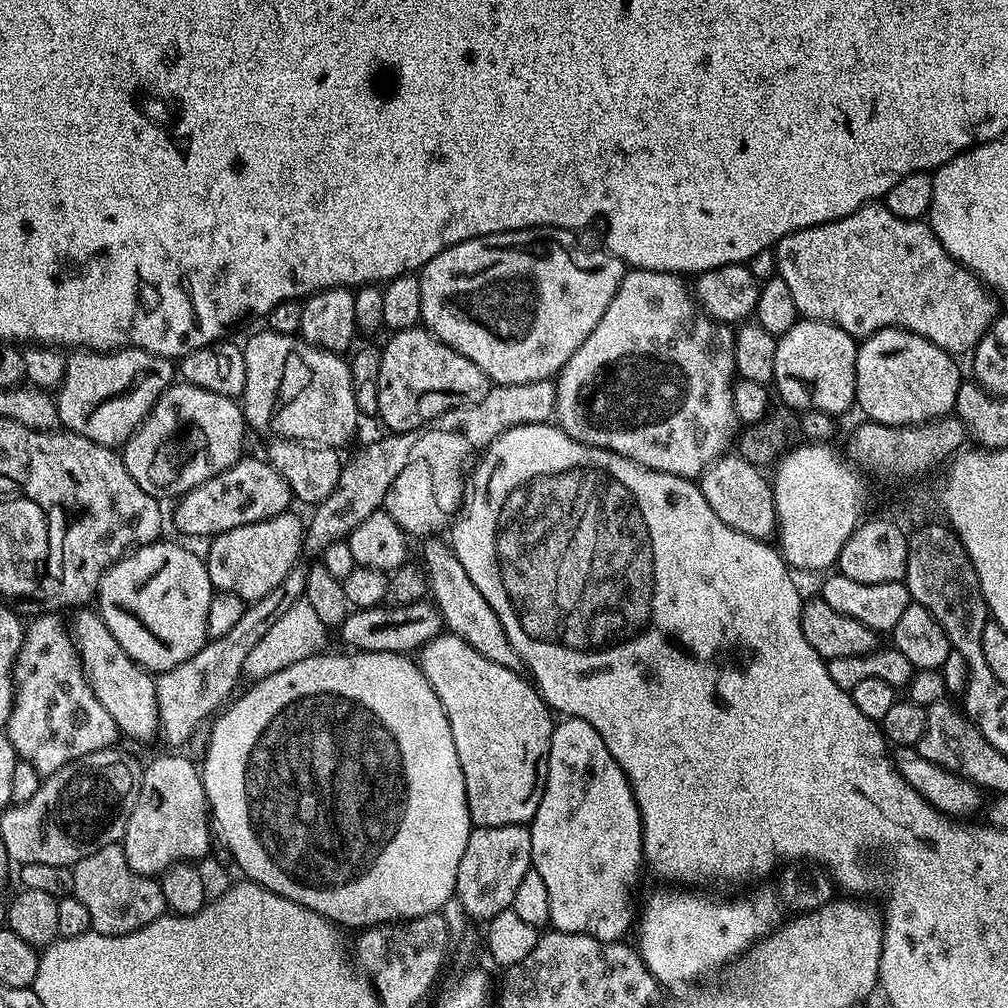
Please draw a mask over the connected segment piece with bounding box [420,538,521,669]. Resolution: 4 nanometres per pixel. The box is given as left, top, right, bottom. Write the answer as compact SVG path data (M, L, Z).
M428 538L421 543L425 544L420 548L420 556L424 559L422 567L426 577L426 592L438 609L443 627L445 624L449 633L462 637L471 648L478 650L478 654L482 654L482 658L490 658L490 662L498 662L498 666L519 669L520 656L514 646L510 646L506 630L502 622L498 622L498 614L494 614L490 602L478 594L478 586L474 586L474 582L470 582L470 574L462 570L462 562L458 562L453 554L449 541L432 539L436 538Z

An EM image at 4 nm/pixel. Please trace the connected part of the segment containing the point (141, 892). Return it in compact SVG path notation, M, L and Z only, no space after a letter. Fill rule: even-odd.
M119 843L102 846L102 850L94 850L94 854L86 854L86 858L71 865L71 870L73 893L78 902L86 906L93 932L107 936L130 934L165 915L166 905L159 879L130 870L130 862L126 862L126 854Z

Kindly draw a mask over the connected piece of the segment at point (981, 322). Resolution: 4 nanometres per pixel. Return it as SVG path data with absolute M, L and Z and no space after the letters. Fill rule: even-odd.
M880 202L866 204L863 208L854 210L846 218L838 218L834 222L810 226L809 228L792 232L789 236L783 236L775 244L774 251L776 254L776 271L782 278L782 282L786 282L786 286L790 286L790 294L794 297L794 306L797 313L805 320L821 320L827 324L838 326L842 330L846 330L846 334L857 338L873 336L875 332L881 332L883 328L905 328L907 332L918 334L922 338L934 342L940 348L945 348L950 353L959 354L959 352L964 351L967 353L969 350L975 349L976 343L988 331L994 319L992 304L988 301L989 293L945 251L927 223L898 218L894 214L890 214L890 210L885 208L883 203Z

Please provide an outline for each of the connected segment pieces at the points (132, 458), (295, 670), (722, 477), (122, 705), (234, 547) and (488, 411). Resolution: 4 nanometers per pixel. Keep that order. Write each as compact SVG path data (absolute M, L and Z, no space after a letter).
M173 382L122 446L122 459L130 478L146 494L179 498L241 459L244 432L244 409L233 397L214 394L193 384Z
M344 650L341 656L318 655L309 654L273 676L255 681L249 692L241 691L215 717L216 725L212 734L207 735L202 752L202 775L211 823L219 839L220 836L224 839L221 841L229 857L234 864L236 860L237 866L244 871L243 875L253 884L260 884L274 894L298 902L303 908L314 910L337 926L363 930L376 924L439 913L440 907L456 895L458 862L462 862L462 854L474 827L466 802L466 782L458 762L458 750L454 750L454 734L450 730L446 710L411 655L359 650Z
M725 454L700 473L698 483L706 502L710 502L710 510L714 510L714 514L718 514L718 518L722 518L726 526L752 536L756 540L767 541L768 535L776 532L776 507L772 501L772 486L769 477L763 476L760 472L763 471L757 465L746 462L739 454Z
M88 606L81 607L72 624L70 620L70 635L76 645L80 665L84 667L92 693L98 698L98 702L102 702L102 706L106 706L106 712L110 714L110 718L114 718L117 729L134 740L144 740L160 726L153 673L140 664L135 664L120 649L99 611L92 609L91 612L90 609Z
M289 510L262 522L250 522L229 532L211 537L206 555L210 582L216 592L229 592L239 600L260 600L274 590L297 567L304 548L305 521Z
M539 380L525 384L493 384L486 398L463 409L462 434L467 437L471 449L484 450L502 434L506 434L506 430L523 424L546 424L555 417L555 414L556 386L552 380Z

